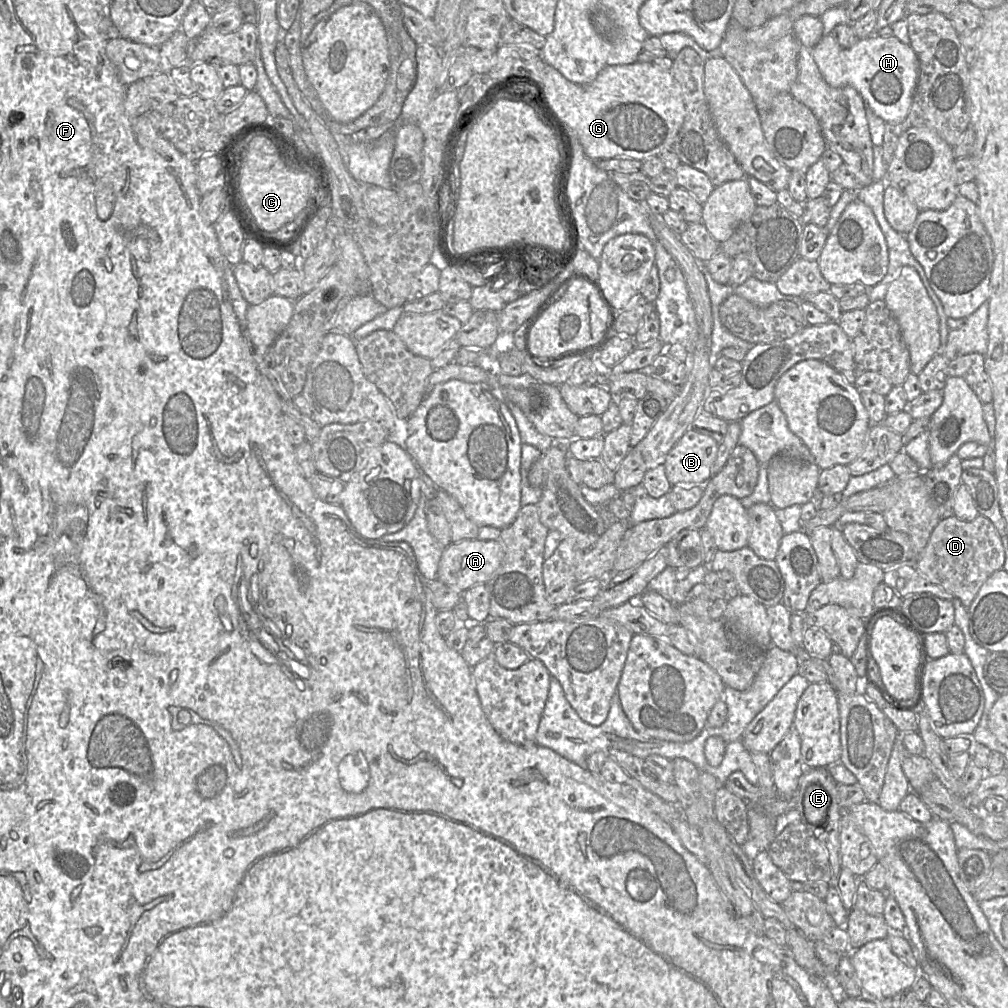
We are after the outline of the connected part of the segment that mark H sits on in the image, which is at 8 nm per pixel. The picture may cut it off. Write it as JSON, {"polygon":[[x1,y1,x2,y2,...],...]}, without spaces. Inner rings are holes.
{"polygon":[[824,35,812,48,812,55,826,83,834,88,851,86,862,96,866,107,887,124,898,124,908,115,919,75,919,61,910,45,895,36,870,36,859,39,851,48,843,48,831,35]]}

